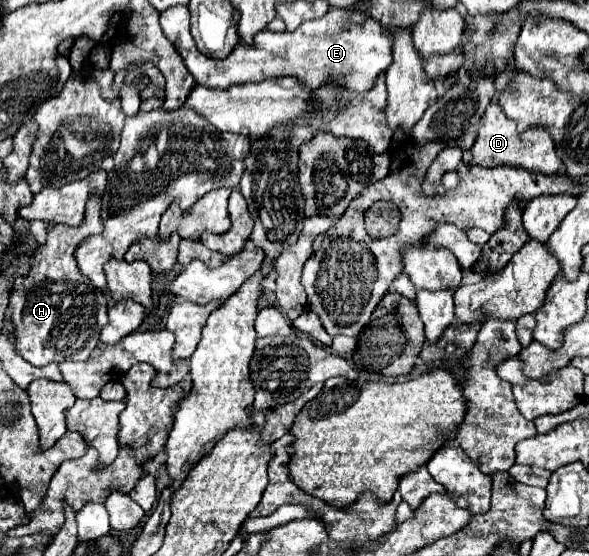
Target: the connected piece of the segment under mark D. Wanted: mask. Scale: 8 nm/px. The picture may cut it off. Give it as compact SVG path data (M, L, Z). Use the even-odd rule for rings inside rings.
M497 102L489 104L471 152L473 152L471 166L515 164L517 168L527 168L529 172L543 172L549 176L563 168L563 162L557 156L555 140L551 140L551 134L545 128L525 128L523 132L517 132L515 124L505 116L505 112L499 108Z

